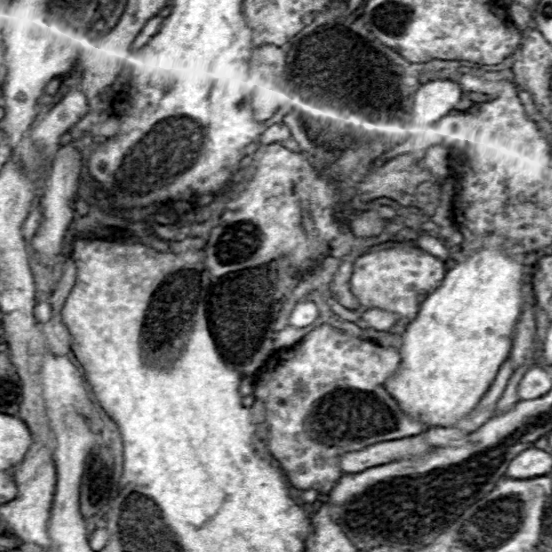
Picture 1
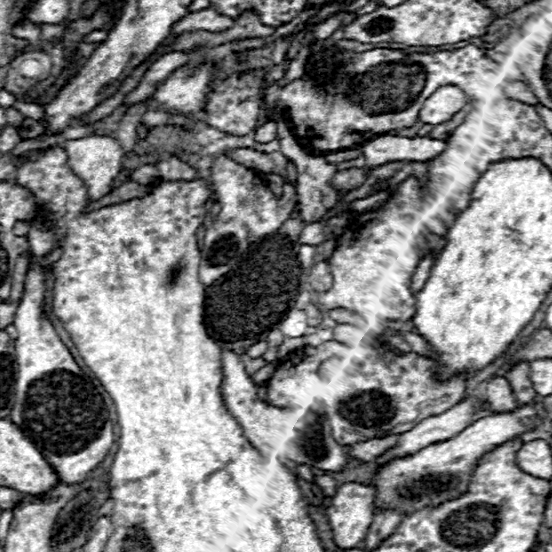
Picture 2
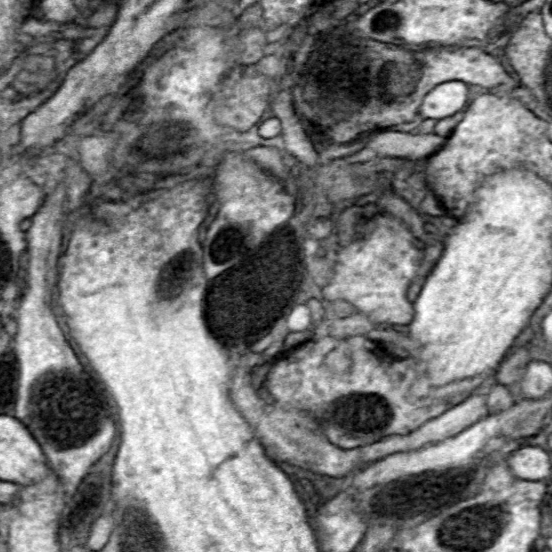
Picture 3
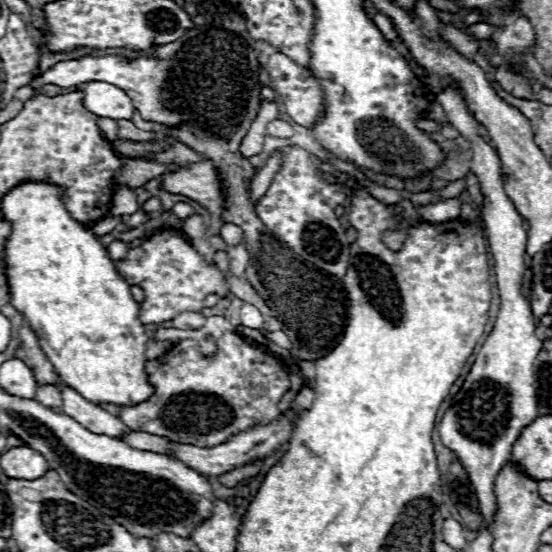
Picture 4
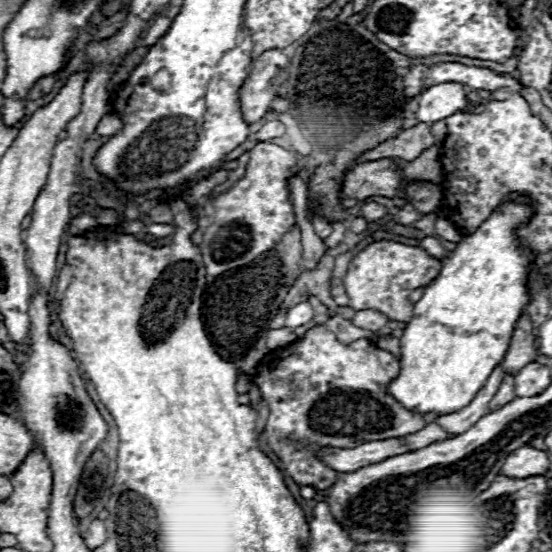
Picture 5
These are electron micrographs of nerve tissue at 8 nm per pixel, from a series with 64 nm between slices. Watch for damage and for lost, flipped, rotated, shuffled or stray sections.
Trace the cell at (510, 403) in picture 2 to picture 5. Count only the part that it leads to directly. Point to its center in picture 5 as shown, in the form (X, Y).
(506, 393)

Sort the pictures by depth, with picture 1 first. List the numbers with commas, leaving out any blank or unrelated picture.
1, 5, 4, 3, 2

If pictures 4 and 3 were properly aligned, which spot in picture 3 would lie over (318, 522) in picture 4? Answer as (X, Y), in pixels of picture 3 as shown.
(233, 522)

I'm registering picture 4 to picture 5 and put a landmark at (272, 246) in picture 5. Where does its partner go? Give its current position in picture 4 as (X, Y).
(279, 246)

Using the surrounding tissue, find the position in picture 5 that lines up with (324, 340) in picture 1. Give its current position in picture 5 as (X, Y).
(319, 339)

